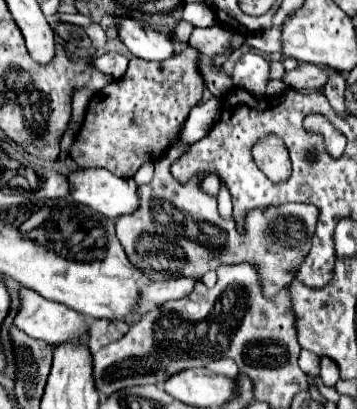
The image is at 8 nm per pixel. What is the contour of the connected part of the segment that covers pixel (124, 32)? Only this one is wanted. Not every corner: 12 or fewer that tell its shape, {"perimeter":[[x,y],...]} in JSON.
{"perimeter":[[115,16],[117,34],[127,50],[143,60],[173,56],[161,32]]}

